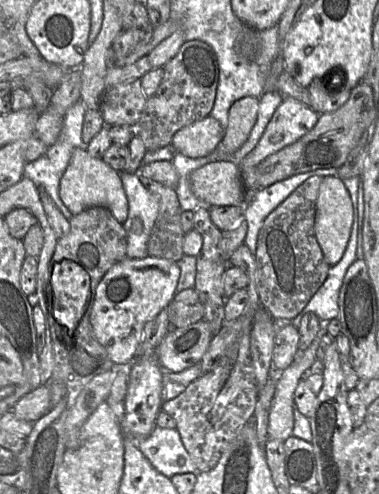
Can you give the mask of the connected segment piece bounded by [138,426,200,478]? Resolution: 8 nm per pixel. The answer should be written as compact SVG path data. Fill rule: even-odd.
M155 426L147 437L138 442L138 449L159 473L168 478L175 474L200 473L176 428Z

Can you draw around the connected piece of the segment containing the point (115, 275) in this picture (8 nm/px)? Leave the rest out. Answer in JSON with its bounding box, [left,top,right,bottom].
[90,256,181,367]

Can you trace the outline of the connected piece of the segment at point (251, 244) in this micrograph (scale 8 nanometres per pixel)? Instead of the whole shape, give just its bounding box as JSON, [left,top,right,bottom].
[243,168,338,256]

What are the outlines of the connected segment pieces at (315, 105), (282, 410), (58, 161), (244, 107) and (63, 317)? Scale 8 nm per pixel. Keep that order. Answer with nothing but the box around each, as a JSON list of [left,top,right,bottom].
[[307,74,351,114],[267,324,327,440],[23,101,86,220],[221,96,259,155],[51,260,91,328]]

